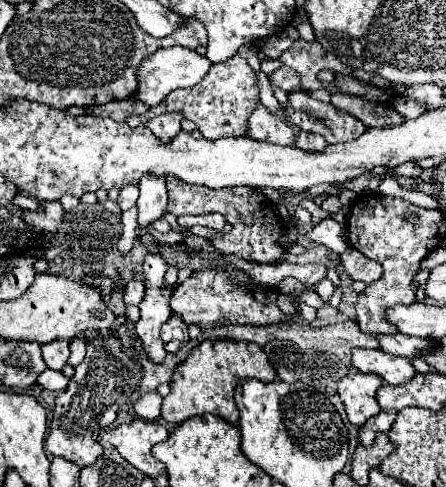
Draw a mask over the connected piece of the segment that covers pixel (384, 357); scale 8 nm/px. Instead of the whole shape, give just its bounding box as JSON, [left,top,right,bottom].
[351,348,415,384]

